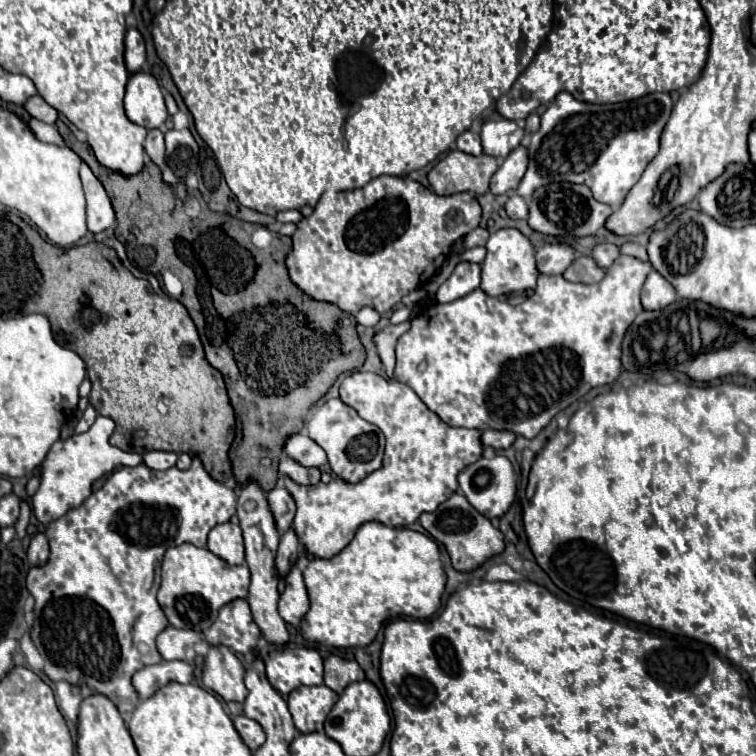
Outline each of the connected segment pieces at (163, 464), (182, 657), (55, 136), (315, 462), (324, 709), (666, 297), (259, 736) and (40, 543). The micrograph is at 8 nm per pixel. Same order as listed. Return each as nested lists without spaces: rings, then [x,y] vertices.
[[[148,451],[148,453],[144,453],[144,463],[150,469],[160,469],[160,471],[174,467],[176,459],[178,459],[178,453],[170,453],[170,451]]]
[[[168,625],[156,639],[158,651],[166,661],[186,661],[192,663],[196,657],[194,645],[200,641],[200,635],[190,629],[176,629]]]
[[[32,119],[32,121],[30,121],[30,129],[32,129],[32,131],[36,133],[36,137],[42,139],[43,142],[54,143],[64,147],[65,142],[60,133],[56,131],[55,126],[48,125],[37,119]]]
[[[306,433],[292,435],[284,445],[284,453],[296,459],[298,463],[302,463],[304,467],[322,467],[328,463],[326,451],[316,441],[312,441]]]
[[[326,685],[294,689],[288,695],[288,709],[296,729],[302,733],[320,733],[324,719],[330,713],[336,699],[338,695]]]
[[[652,269],[642,287],[642,307],[648,311],[658,311],[674,301],[676,301],[674,287],[656,269]]]
[[[238,715],[234,719],[234,727],[236,731],[240,733],[242,741],[254,751],[258,749],[262,743],[264,743],[264,729],[254,721],[254,719],[248,719],[246,715]]]
[[[36,533],[32,537],[30,547],[28,547],[28,561],[30,561],[30,565],[32,567],[44,565],[48,561],[48,555],[50,555],[50,551],[48,551],[48,539],[46,539],[46,535],[44,533]]]

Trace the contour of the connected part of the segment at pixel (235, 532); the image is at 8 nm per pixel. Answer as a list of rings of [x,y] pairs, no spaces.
[[[228,521],[222,525],[212,527],[208,533],[208,549],[228,561],[230,565],[244,563],[244,543],[242,543],[242,529],[240,525]]]

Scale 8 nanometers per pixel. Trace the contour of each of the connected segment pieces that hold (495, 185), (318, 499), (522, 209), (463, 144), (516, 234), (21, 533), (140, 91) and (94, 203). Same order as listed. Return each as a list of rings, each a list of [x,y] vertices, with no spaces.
[[[520,145],[520,147],[516,147],[516,151],[512,151],[504,159],[504,163],[494,173],[494,177],[490,181],[490,191],[494,195],[512,193],[518,187],[520,179],[524,177],[526,165],[528,165],[528,151],[526,151],[526,147]]]
[[[354,371],[348,375],[340,385],[340,397],[346,405],[354,407],[360,417],[374,423],[386,435],[386,453],[380,471],[374,471],[360,483],[344,483],[342,479],[332,479],[330,483],[316,483],[316,485],[300,485],[292,481],[288,475],[282,475],[286,489],[292,493],[296,501],[296,517],[294,517],[294,531],[300,543],[308,549],[312,557],[330,559],[340,553],[354,537],[356,529],[368,521],[378,521],[384,525],[406,527],[412,525],[420,513],[434,511],[440,503],[444,503],[456,489],[458,489],[458,473],[472,465],[476,459],[482,457],[482,429],[464,429],[464,427],[448,427],[434,411],[430,411],[424,401],[404,383],[384,379],[378,373],[370,371]]]
[[[510,195],[506,201],[506,213],[510,219],[526,219],[528,217],[528,205],[520,195]]]
[[[464,131],[458,139],[456,139],[456,147],[462,153],[470,153],[470,155],[480,155],[482,153],[482,143],[480,143],[480,135],[474,131]]]
[[[500,229],[488,237],[488,255],[482,263],[482,285],[480,289],[492,297],[504,297],[510,293],[526,293],[536,287],[540,275],[536,267],[536,249],[532,241],[518,229]]]
[[[28,501],[20,503],[20,516],[15,524],[16,534],[19,539],[23,539],[27,535],[27,526],[32,515],[32,509],[28,505]]]
[[[136,71],[130,75],[124,95],[124,109],[128,119],[136,125],[142,125],[146,129],[164,125],[168,111],[154,75],[144,71]]]
[[[82,163],[82,167],[80,167],[80,179],[84,185],[84,195],[86,195],[88,229],[92,233],[102,233],[108,227],[112,227],[116,221],[110,197],[86,163]]]

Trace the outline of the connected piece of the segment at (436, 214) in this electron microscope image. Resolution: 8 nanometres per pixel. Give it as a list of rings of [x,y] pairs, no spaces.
[[[380,175],[372,179],[364,189],[356,191],[326,191],[314,213],[298,223],[292,235],[294,247],[286,259],[292,281],[316,301],[328,301],[342,311],[356,315],[362,307],[370,305],[380,313],[392,309],[406,293],[422,287],[434,277],[434,273],[450,255],[458,237],[474,231],[480,223],[482,207],[470,193],[454,193],[440,197],[410,175],[392,177]]]

